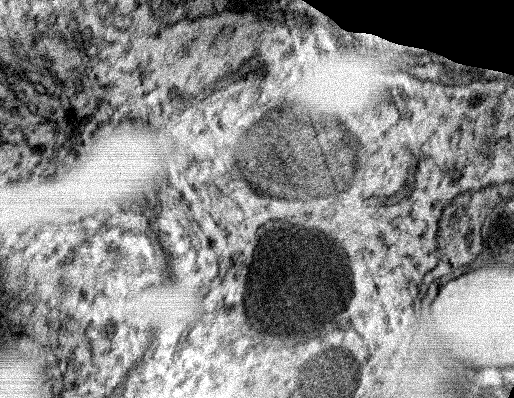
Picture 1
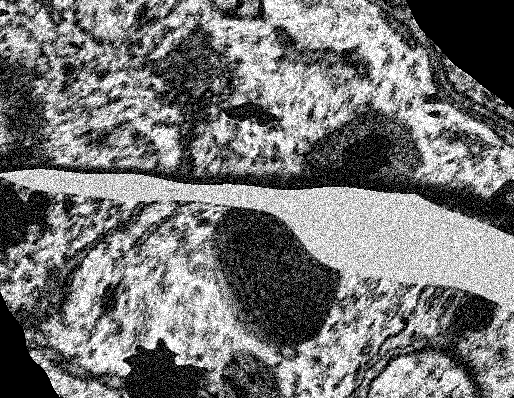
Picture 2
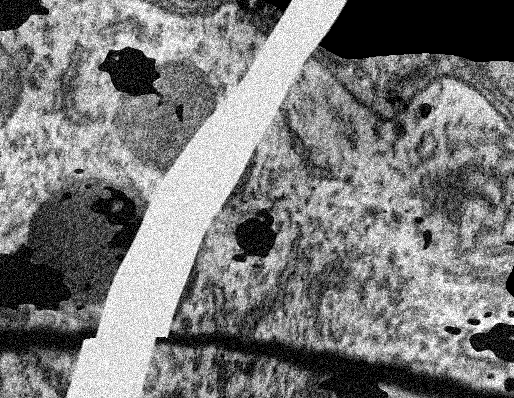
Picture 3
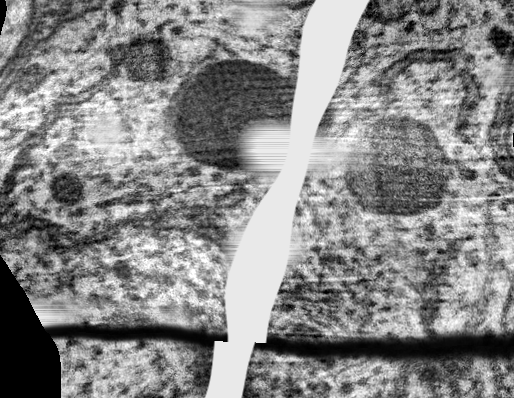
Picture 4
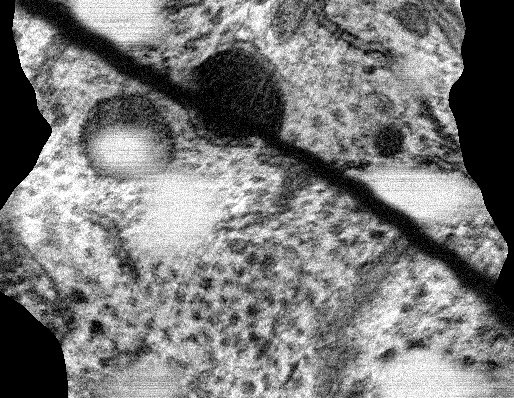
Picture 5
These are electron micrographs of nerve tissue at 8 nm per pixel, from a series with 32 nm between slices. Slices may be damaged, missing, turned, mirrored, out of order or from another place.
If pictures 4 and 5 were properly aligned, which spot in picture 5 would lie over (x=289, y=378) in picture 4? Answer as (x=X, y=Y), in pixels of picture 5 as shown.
(x=295, y=360)

